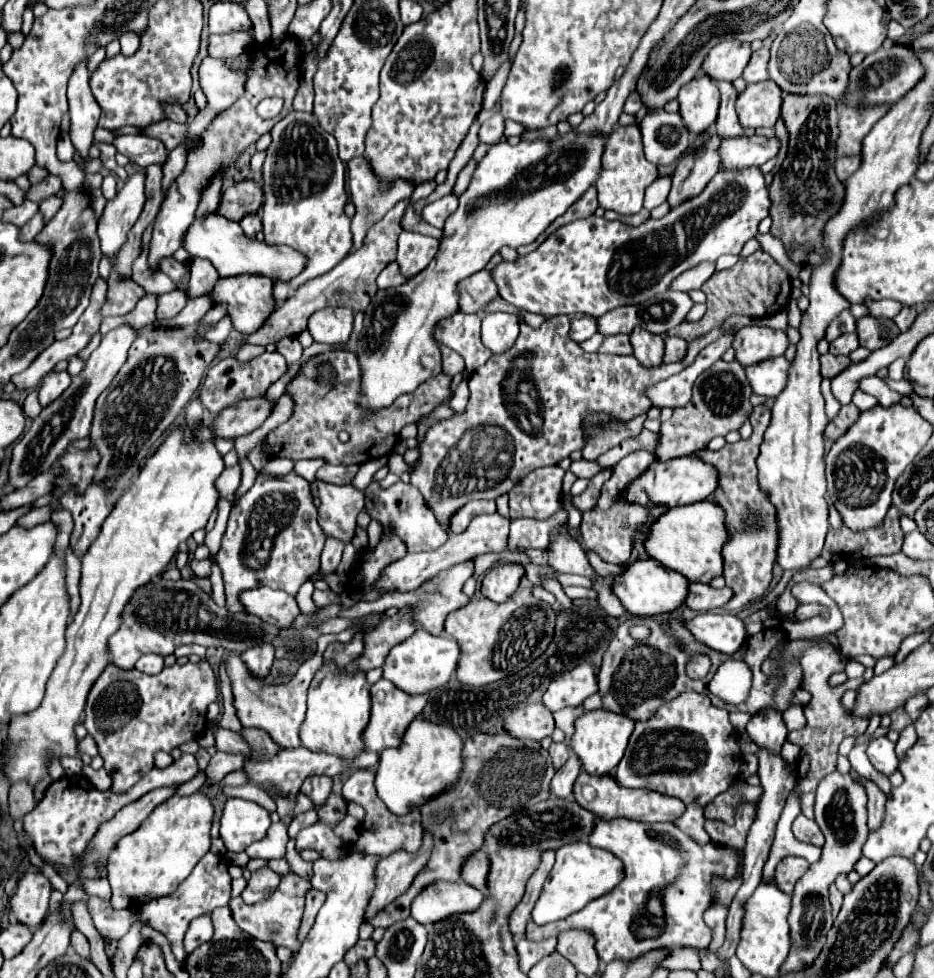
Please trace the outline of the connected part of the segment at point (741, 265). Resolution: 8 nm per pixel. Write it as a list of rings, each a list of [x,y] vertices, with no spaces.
[[[760,249],[744,259],[738,259],[738,263],[734,267],[724,269],[724,271],[716,271],[702,285],[702,291],[706,293],[706,307],[708,307],[704,317],[698,323],[680,323],[676,329],[670,329],[668,335],[682,337],[690,343],[696,337],[706,335],[710,329],[722,325],[724,319],[730,315],[748,315],[754,319],[770,317],[770,315],[778,313],[780,309],[788,307],[792,285],[790,285],[788,271],[784,271],[782,265],[778,265],[774,261],[774,257],[770,257],[770,253]]]

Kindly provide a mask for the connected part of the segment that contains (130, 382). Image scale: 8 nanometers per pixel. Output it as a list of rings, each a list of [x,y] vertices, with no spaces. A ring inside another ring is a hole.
[[[196,325],[182,329],[152,327],[138,335],[130,347],[128,361],[122,365],[112,385],[98,397],[90,439],[100,449],[102,461],[96,469],[92,485],[82,493],[64,493],[60,503],[74,517],[70,547],[74,553],[86,553],[90,543],[100,533],[104,519],[120,495],[128,489],[132,477],[138,475],[156,441],[174,425],[176,417],[194,397],[210,361],[220,351],[220,345],[196,341]]]

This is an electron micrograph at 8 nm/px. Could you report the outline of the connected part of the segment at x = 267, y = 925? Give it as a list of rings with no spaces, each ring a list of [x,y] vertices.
[[[290,871],[286,875],[280,875],[280,885],[276,887],[276,893],[272,893],[272,897],[268,897],[266,901],[246,905],[240,897],[236,897],[228,905],[230,905],[230,909],[234,913],[234,919],[236,919],[236,923],[240,925],[242,931],[246,931],[248,935],[252,935],[256,939],[270,941],[276,947],[280,947],[280,945],[288,947],[296,953],[300,949],[300,943],[298,943],[296,935],[298,935],[298,927],[300,927],[302,913],[304,913],[304,899],[306,899],[306,893],[310,891],[310,887],[312,885],[310,885],[308,879],[298,877],[296,873]]]

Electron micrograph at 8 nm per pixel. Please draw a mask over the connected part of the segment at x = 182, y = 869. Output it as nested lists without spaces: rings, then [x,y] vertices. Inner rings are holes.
[[[196,791],[188,797],[174,795],[160,803],[134,833],[122,837],[108,861],[114,909],[126,909],[132,903],[140,905],[148,899],[174,893],[176,885],[192,873],[196,861],[210,851],[212,819],[214,805],[204,793]]]

